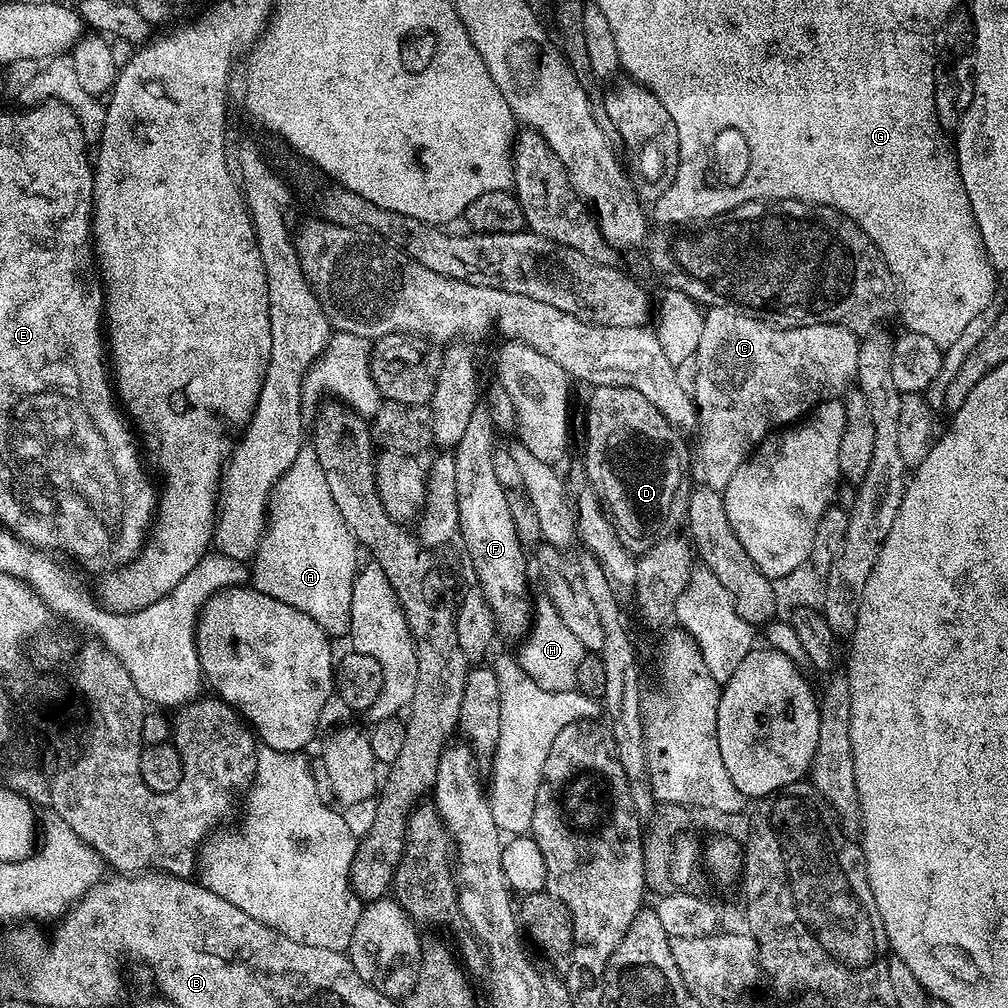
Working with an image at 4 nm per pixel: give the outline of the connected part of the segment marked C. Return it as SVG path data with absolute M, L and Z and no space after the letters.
M736 306L709 307L703 317L701 337L694 355L694 403L700 432L700 445L696 448L696 460L700 463L699 483L706 488L722 490L734 470L738 470L738 466L742 466L771 433L807 417L821 403L820 395L835 364L836 374L842 380L851 381L856 374L860 340L851 327L804 322L796 326L800 328L775 328L759 318L764 319Z

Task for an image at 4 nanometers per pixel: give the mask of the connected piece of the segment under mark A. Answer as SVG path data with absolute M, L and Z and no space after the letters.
M301 447L294 462L284 472L282 484L288 488L271 497L272 521L268 528L266 524L266 531L259 537L250 564L251 587L314 618L325 632L337 632L343 638L347 637L351 622L352 585L358 575L358 545L338 506L334 506L334 494L330 494L315 448Z

